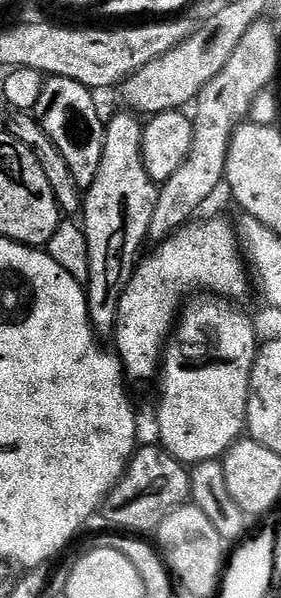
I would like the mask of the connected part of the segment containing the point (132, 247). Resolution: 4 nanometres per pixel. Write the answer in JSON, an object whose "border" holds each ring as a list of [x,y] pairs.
{"border":[[[119,113],[105,125],[105,151],[101,155],[101,167],[97,171],[97,179],[85,190],[81,210],[81,224],[89,241],[89,279],[85,282],[87,310],[91,316],[91,324],[96,334],[114,334],[115,320],[119,317],[121,295],[127,288],[131,274],[135,272],[140,260],[139,248],[148,240],[149,219],[153,219],[153,211],[157,207],[160,186],[149,175],[143,162],[143,130],[144,126],[134,117],[136,114]]]}

